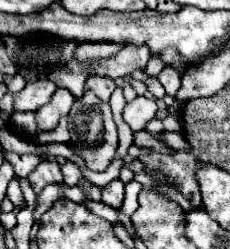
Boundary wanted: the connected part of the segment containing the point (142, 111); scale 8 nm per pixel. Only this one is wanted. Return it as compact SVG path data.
M137 96L133 102L129 102L123 110L123 118L125 122L131 126L133 132L137 130L145 130L147 122L153 120L157 114L157 104L155 100L149 100L145 96Z

